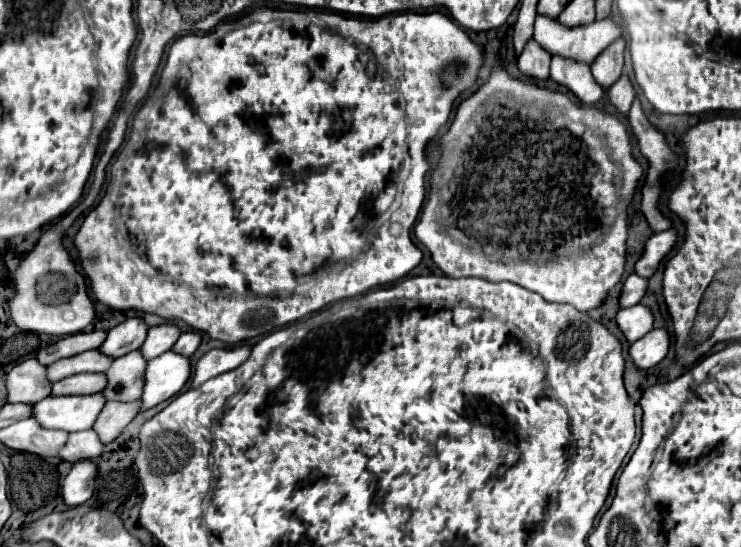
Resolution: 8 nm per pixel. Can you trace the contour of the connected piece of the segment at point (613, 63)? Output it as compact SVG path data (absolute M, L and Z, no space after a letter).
M621 36L619 40L615 40L615 44L609 44L607 50L603 50L595 58L595 64L591 64L591 72L603 88L609 88L621 76L625 58L623 54L625 54L625 38Z

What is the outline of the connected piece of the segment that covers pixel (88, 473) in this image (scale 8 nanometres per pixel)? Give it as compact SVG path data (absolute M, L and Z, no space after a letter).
M79 460L73 464L71 472L63 480L61 496L67 506L79 506L93 496L93 482L97 476L97 466L91 460Z

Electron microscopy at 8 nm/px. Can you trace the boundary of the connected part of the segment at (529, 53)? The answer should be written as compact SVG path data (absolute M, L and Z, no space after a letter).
M531 38L527 42L527 48L523 48L523 52L519 54L519 70L527 78L545 80L549 76L549 62L551 62L551 54L543 52L543 48L535 44L535 38Z

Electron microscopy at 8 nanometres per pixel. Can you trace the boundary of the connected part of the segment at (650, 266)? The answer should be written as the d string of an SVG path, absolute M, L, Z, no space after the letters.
M665 230L659 234L653 234L645 244L645 254L635 266L635 272L639 276L653 276L663 262L663 258L675 248L679 242L679 234L675 230Z

